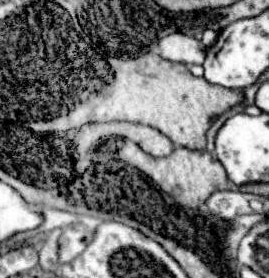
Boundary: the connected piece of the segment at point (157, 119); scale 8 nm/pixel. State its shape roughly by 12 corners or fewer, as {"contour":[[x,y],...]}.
{"contour":[[153,51],[109,57],[113,85],[69,121],[135,121],[205,149],[243,93]]}

